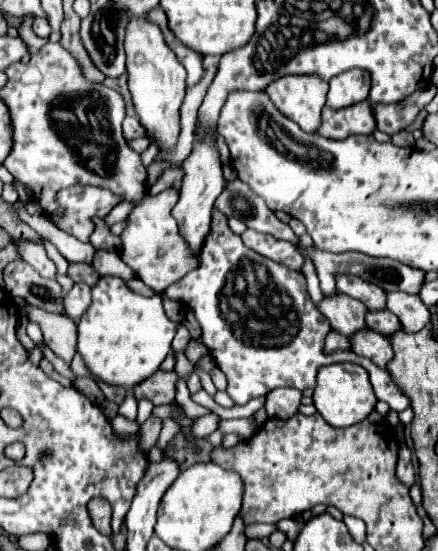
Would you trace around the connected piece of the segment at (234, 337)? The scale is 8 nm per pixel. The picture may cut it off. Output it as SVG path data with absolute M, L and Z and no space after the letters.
M213 208L211 232L201 248L201 266L171 284L163 294L183 302L195 314L203 330L203 342L227 376L227 394L235 404L247 404L251 398L265 396L279 386L315 388L321 366L355 362L369 372L377 400L387 402L395 412L409 408L409 400L387 370L351 350L325 352L325 334L321 330L327 328L327 318L311 302L305 276L247 248L241 236L229 228L227 216L217 208Z

